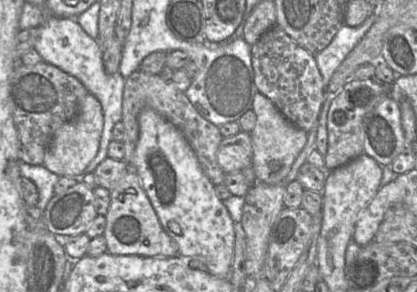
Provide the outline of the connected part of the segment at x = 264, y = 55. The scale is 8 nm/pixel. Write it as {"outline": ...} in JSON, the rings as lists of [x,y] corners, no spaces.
{"outline":[[[277,25],[265,32],[251,48],[254,82],[258,91],[270,99],[290,123],[309,133],[318,124],[325,97],[325,85],[316,55],[301,47]]]}

